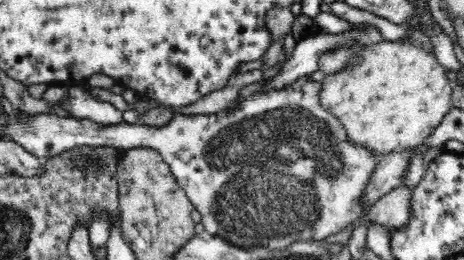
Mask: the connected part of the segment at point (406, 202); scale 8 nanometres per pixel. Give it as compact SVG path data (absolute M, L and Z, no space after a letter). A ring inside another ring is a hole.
M401 185L399 189L391 189L373 205L369 217L387 225L389 229L403 229L409 225L413 213L413 193L415 187Z

